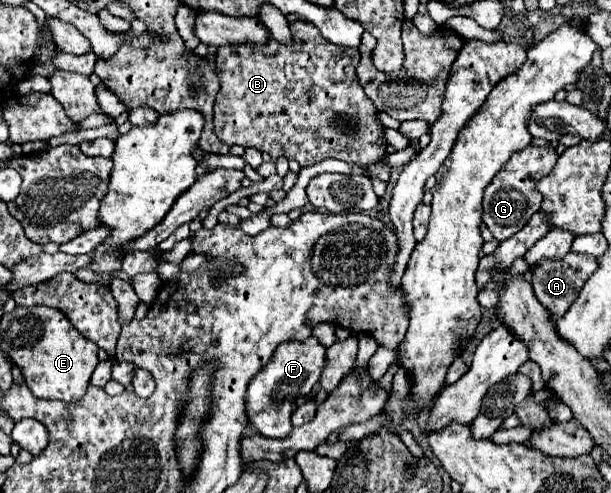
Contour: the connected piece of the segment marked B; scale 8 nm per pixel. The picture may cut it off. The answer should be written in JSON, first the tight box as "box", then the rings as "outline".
{"box":[213,19,389,181],"outline":[[[301,19],[291,23],[291,33],[291,45],[273,39],[265,49],[219,47],[217,75],[221,91],[213,109],[217,137],[227,145],[255,147],[269,153],[273,161],[279,155],[297,159],[301,167],[327,157],[367,165],[371,177],[389,181],[389,167],[381,163],[387,153],[383,125],[355,73],[361,59],[359,49],[333,45],[321,37],[315,25]]]}

